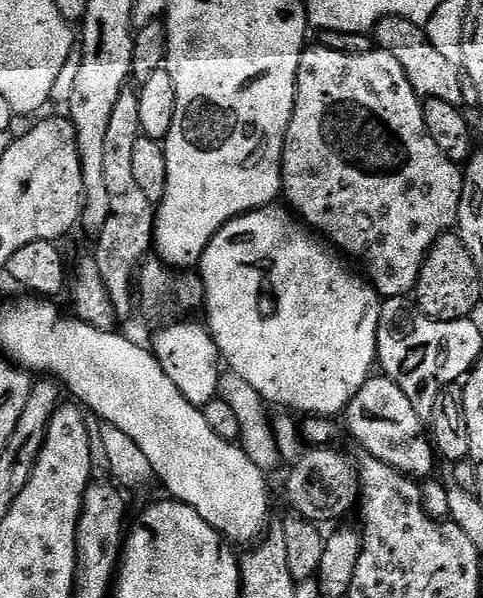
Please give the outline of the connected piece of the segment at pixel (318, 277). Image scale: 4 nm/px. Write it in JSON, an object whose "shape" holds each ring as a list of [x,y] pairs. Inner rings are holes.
{"shape":[[[276,206],[256,207],[253,211],[234,217],[229,223],[222,225],[222,229],[214,233],[210,245],[206,245],[198,264],[198,274],[204,282],[204,307],[206,312],[208,311],[206,327],[212,333],[212,340],[216,342],[221,360],[232,366],[229,367],[231,374],[242,377],[242,381],[247,381],[249,385],[254,385],[254,389],[265,403],[269,405],[277,403],[280,409],[291,409],[293,412],[306,411],[304,413],[310,417],[336,417],[339,411],[341,414],[347,408],[352,394],[355,393],[361,381],[373,374],[374,364],[377,362],[376,334],[382,297],[372,288],[367,278],[361,277],[355,270],[352,272],[350,268],[343,267],[336,260],[337,252],[323,238],[313,234],[291,210]]]}

